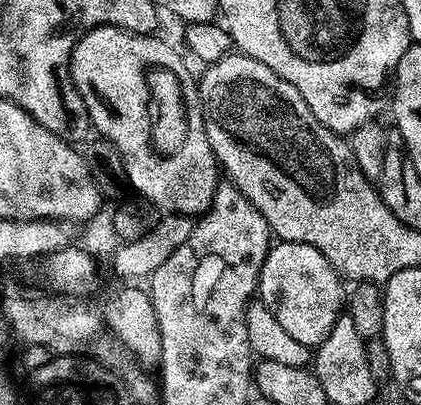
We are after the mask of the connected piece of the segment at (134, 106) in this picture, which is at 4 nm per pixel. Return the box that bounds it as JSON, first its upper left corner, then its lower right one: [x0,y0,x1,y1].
[66,26,218,216]

